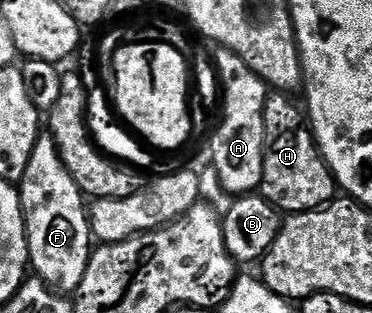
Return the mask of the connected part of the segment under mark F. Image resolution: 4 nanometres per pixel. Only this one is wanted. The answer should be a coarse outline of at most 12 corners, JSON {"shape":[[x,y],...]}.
{"shape":[[54,137],[17,188],[34,276],[74,294],[93,252],[85,195]]}

